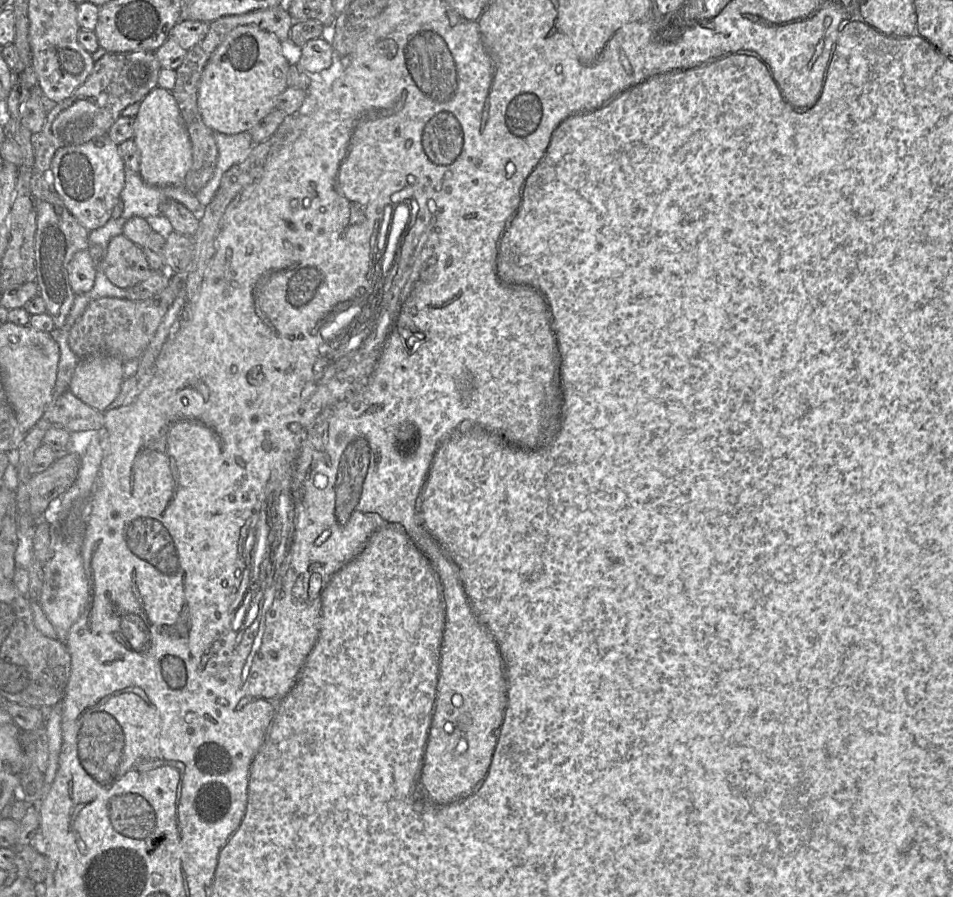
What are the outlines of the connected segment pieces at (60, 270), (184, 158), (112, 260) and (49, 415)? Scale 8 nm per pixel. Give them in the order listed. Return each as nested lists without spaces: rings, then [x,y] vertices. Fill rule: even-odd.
[[[55,191],[52,195],[43,197],[42,200],[35,200],[35,209],[37,218],[35,233],[36,282],[39,294],[46,304],[46,313],[52,317],[56,328],[62,328],[76,295],[70,285],[68,266],[77,252],[88,249],[90,231],[77,222]]]
[[[156,87],[140,102],[134,118],[133,139],[140,154],[139,174],[151,186],[184,186],[192,164],[192,146],[188,131],[172,93]]]
[[[123,234],[109,241],[102,260],[102,269],[112,284],[124,289],[147,279],[154,271],[141,247]]]
[[[70,390],[54,397],[42,418],[48,420],[53,426],[60,426],[70,433],[98,431],[104,427],[104,412],[99,412],[82,402]]]

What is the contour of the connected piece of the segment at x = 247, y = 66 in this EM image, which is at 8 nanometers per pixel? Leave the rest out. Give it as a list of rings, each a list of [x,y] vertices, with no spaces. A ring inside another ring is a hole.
[[[255,25],[234,28],[215,49],[201,75],[197,105],[203,122],[222,134],[248,132],[275,108],[278,96],[288,87],[289,68],[274,34]]]

